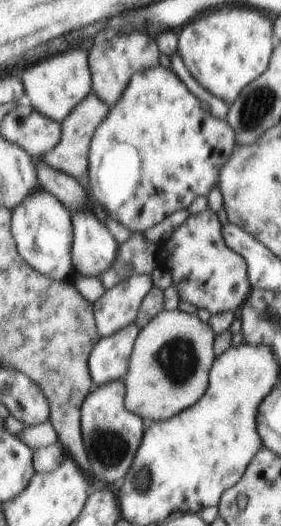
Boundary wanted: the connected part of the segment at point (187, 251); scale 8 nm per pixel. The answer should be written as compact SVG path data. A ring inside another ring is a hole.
M210 209L190 215L165 241L165 252L163 256L179 300L213 315L234 312L248 298L252 287L247 278L247 264L243 256L227 246L218 214Z

